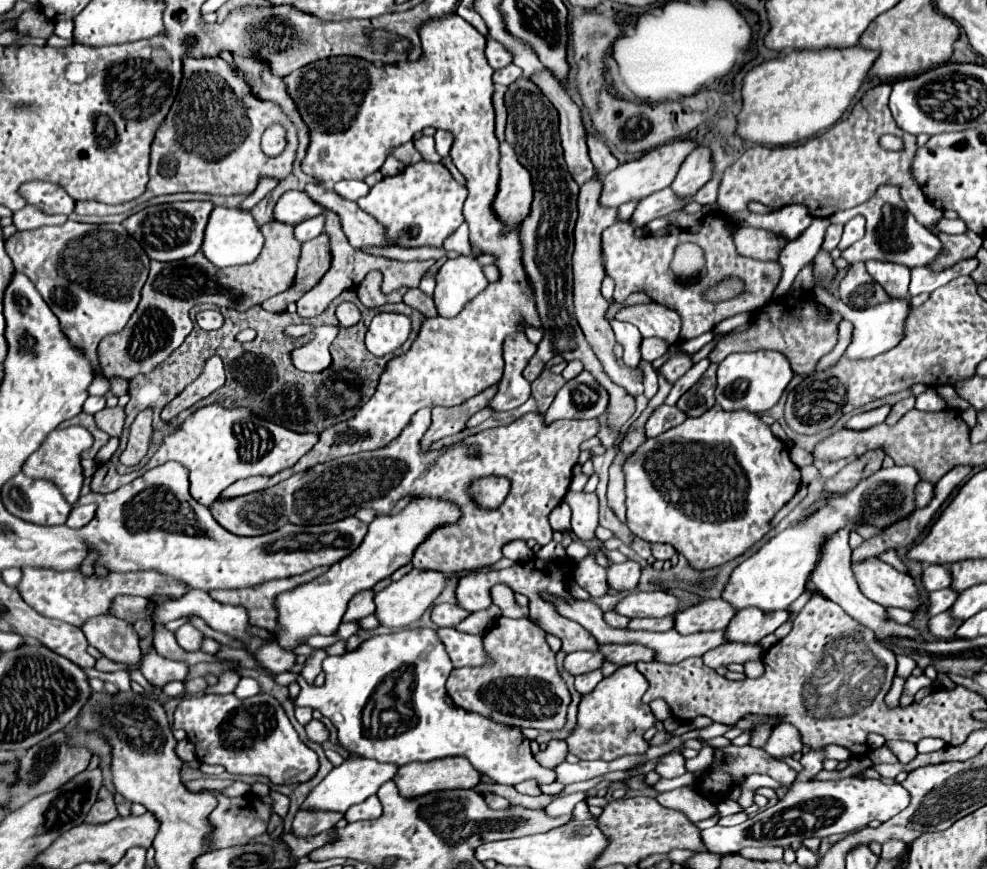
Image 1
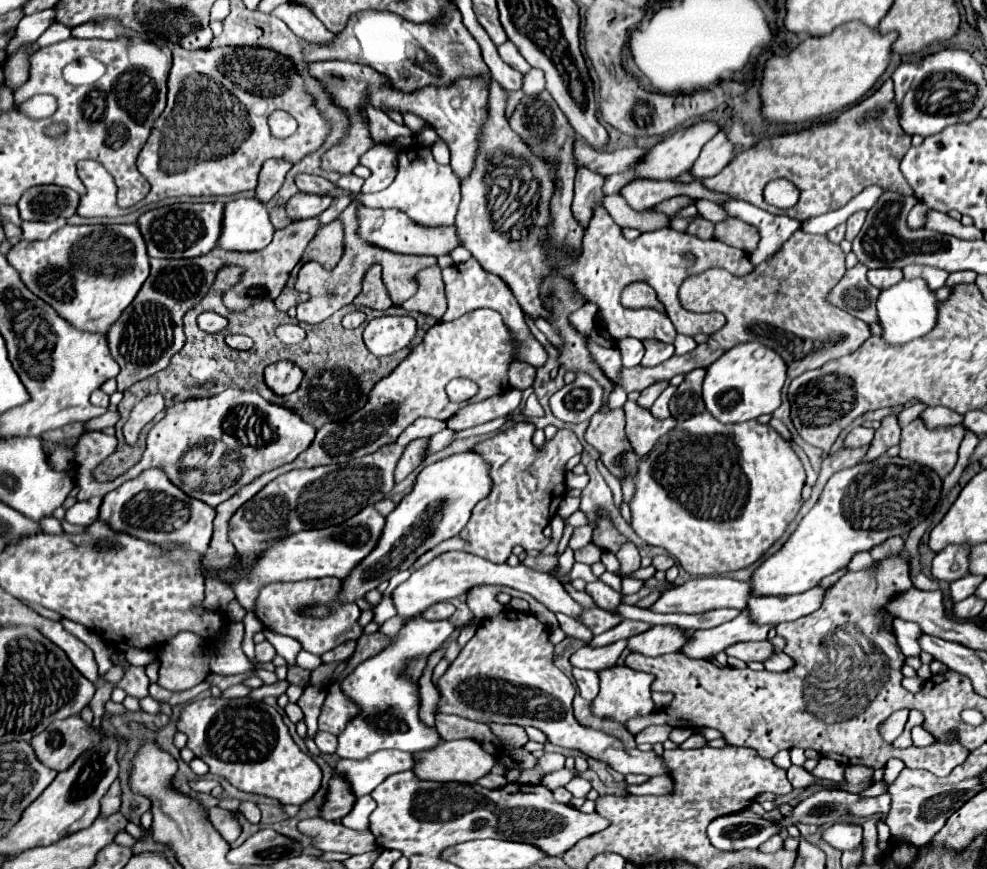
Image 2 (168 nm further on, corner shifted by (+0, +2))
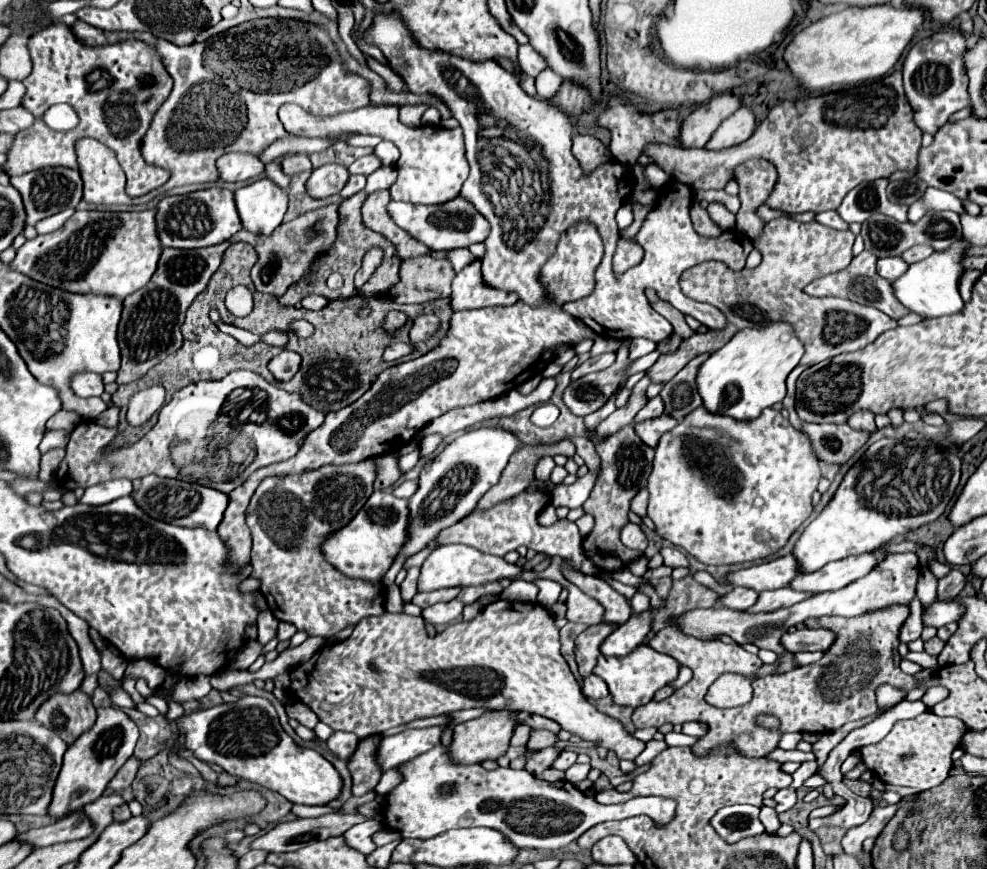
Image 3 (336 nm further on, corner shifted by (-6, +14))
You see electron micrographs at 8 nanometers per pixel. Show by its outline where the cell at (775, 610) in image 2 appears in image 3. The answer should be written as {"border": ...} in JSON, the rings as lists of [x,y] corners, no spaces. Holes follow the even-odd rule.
{"border":[[[880,550],[868,552],[866,556],[848,556],[846,560],[830,562],[826,568],[820,568],[814,574],[800,574],[796,576],[788,588],[794,588],[796,592],[808,592],[808,594],[822,594],[822,592],[834,592],[850,582],[862,578],[868,574],[886,554]]]}

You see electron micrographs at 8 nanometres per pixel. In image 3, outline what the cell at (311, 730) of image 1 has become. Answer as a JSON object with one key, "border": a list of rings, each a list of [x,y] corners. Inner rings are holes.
{"border":[[[334,732],[328,740],[326,740],[326,746],[342,760],[348,760],[350,754],[356,750],[358,746],[358,738],[350,732]]]}

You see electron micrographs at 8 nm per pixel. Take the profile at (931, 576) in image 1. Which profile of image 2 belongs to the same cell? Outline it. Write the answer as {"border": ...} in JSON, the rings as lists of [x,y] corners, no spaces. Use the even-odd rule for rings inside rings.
{"border":[[[950,544],[944,552],[938,552],[932,562],[932,576],[936,580],[954,582],[968,574],[970,544]],[[958,568],[958,570],[956,570]]]}

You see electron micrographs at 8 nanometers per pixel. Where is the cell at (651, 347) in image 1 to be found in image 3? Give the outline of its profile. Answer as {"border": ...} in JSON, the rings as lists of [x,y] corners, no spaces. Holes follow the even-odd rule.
{"border":[[[672,334],[670,338],[666,338],[666,340],[662,340],[660,344],[656,344],[656,350],[658,350],[660,354],[670,354],[670,352],[674,352],[674,350],[680,346],[680,342],[682,342],[682,338],[680,338],[678,334]]]}

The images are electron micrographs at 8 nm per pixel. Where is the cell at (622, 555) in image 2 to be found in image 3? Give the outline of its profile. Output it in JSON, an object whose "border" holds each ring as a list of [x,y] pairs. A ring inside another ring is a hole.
{"border":[[[632,522],[622,528],[620,540],[624,546],[628,546],[632,550],[640,550],[640,552],[644,552],[648,546],[648,540],[646,540],[646,534],[642,532],[642,528],[638,524],[632,524]]]}

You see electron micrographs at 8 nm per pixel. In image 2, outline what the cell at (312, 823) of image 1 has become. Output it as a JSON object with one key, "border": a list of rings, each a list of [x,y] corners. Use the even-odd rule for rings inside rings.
{"border":[[[334,776],[330,780],[330,790],[326,804],[322,808],[322,818],[324,820],[342,820],[354,806],[356,796],[352,796],[352,788],[348,788],[348,782],[344,776]]]}

